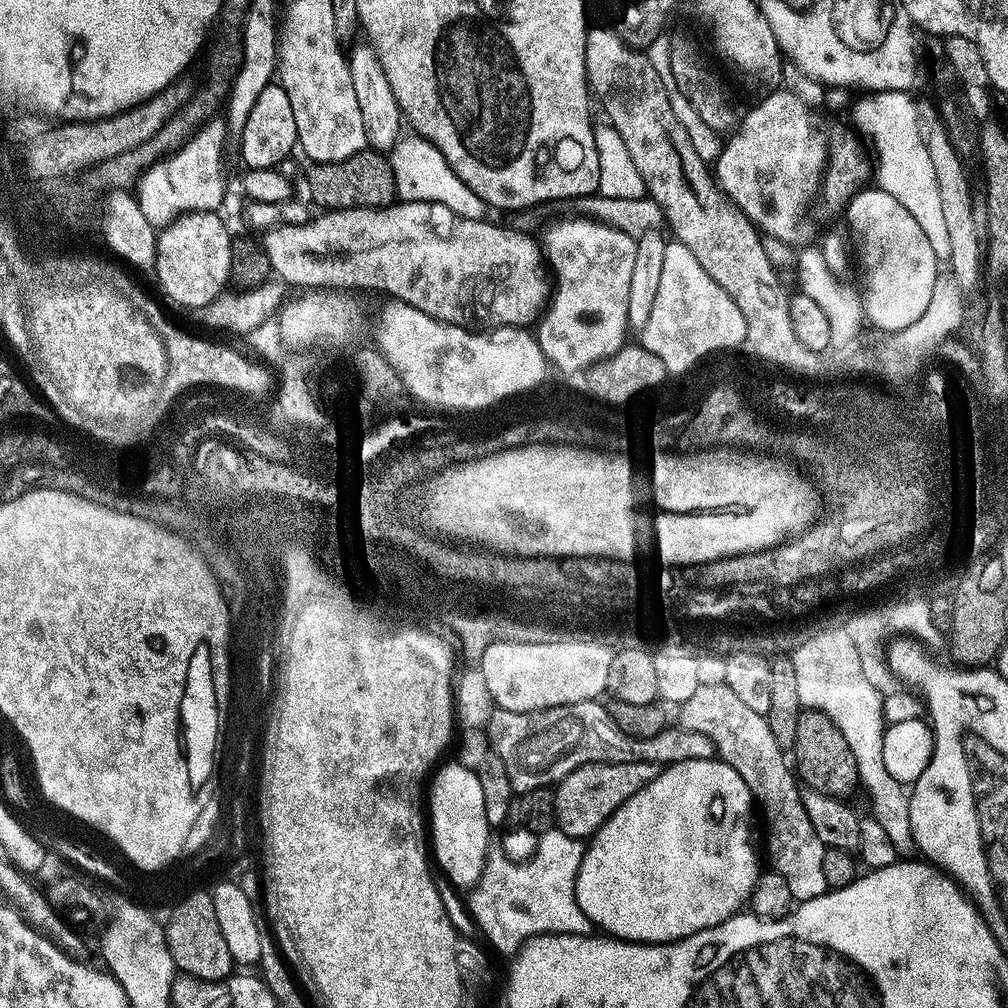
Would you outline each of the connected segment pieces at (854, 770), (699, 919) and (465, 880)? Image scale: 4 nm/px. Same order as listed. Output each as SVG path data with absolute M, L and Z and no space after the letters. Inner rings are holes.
M804 710L799 715L795 717L796 747L794 749L794 755L796 755L794 768L799 779L818 794L847 801L852 798L848 796L854 795L856 788L858 792L861 787L858 762L854 758L854 750L850 750L850 742L846 742L842 730L838 730L838 726L834 726L834 722L826 718L826 714Z
M719 758L682 762L665 767L656 780L650 782L650 786L634 794L634 798L630 798L626 806L619 808L592 837L584 853L584 861L576 883L578 906L601 933L617 940L626 940L629 944L674 944L677 940L684 940L687 936L704 932L708 928L717 928L727 920L733 920L745 911L762 872L762 867L760 868L759 862L756 861L756 848L752 845L752 806L754 808L750 786L743 781L737 770Z
M458 762L447 764L435 773L430 784L430 840L434 845L435 863L436 860L440 863L441 870L458 887L472 890L484 876L490 851L488 839L494 836L494 832L488 827L486 794L482 794L479 775L466 770Z

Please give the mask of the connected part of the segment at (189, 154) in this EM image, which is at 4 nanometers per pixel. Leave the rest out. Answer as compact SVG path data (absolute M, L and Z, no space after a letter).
M216 123L203 125L183 148L151 165L139 179L136 197L153 229L163 230L190 213L220 210L224 200L224 143L229 142L230 135L227 123Z

